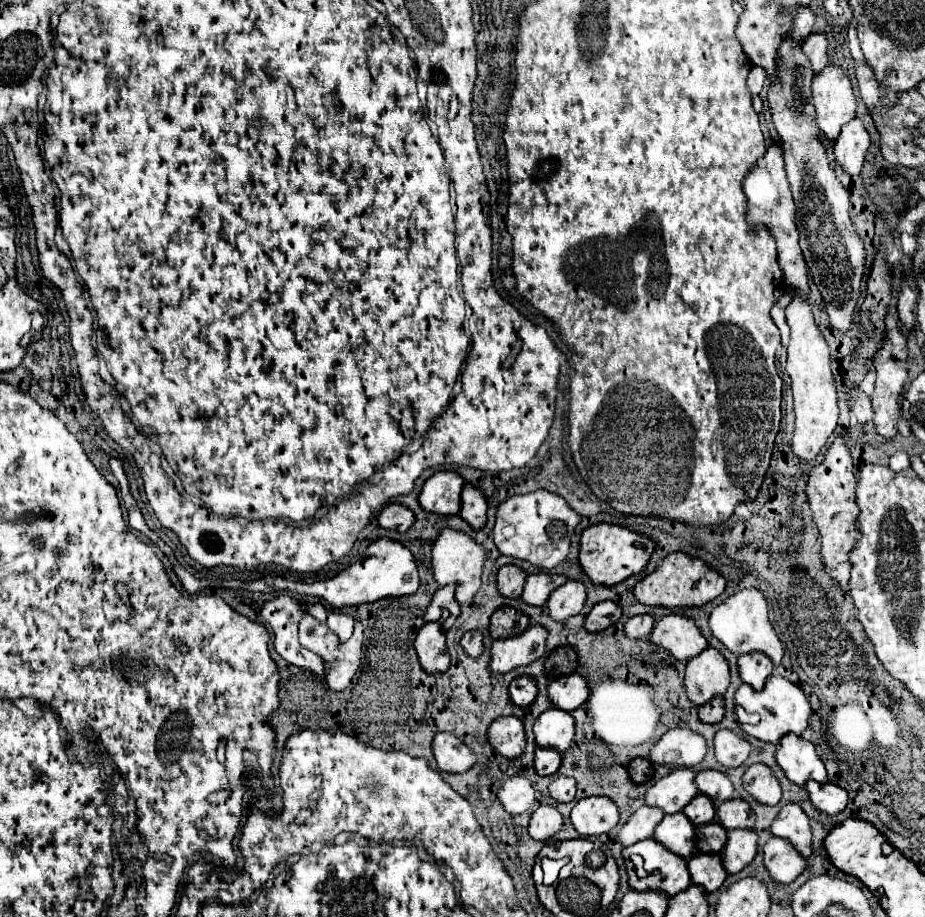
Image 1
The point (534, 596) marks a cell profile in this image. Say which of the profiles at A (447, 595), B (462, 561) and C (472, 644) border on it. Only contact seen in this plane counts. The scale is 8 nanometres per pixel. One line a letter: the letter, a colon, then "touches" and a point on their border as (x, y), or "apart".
A: apart
B: apart
C: apart

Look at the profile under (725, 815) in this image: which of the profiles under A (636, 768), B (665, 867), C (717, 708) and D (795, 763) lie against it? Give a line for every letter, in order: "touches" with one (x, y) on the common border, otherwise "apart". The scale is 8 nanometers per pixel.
A: apart
B: apart
C: apart
D: apart

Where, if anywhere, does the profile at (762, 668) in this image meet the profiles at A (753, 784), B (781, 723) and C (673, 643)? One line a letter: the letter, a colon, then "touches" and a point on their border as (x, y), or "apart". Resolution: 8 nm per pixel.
A: apart
B: touches (762, 686)
C: apart

